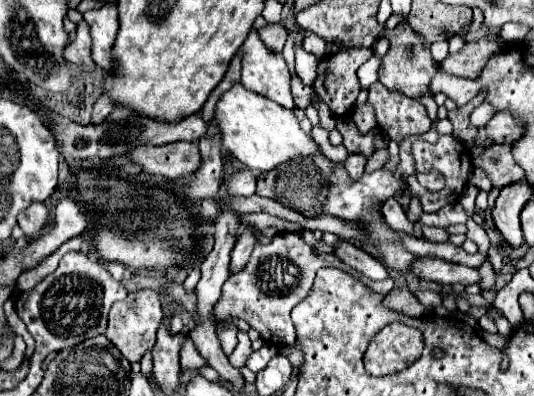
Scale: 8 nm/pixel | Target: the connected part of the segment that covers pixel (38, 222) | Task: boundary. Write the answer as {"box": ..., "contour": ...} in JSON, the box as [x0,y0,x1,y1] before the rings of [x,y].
{"box":[18,202,48,238],"contour":[[[32,202],[24,212],[18,216],[18,226],[24,230],[28,238],[34,238],[40,234],[40,230],[48,222],[48,208],[44,202]]]}

